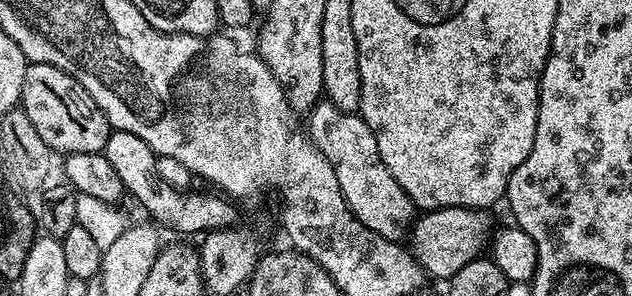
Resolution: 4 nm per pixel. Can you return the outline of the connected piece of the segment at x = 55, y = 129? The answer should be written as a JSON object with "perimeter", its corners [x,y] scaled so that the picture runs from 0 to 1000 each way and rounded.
{"perimeter":[[[47,216],[41,233],[32,365],[55,426],[63,466],[87,517],[161,514],[176,453],[174,416],[152,358],[146,318],[101,236],[81,216]]]}

